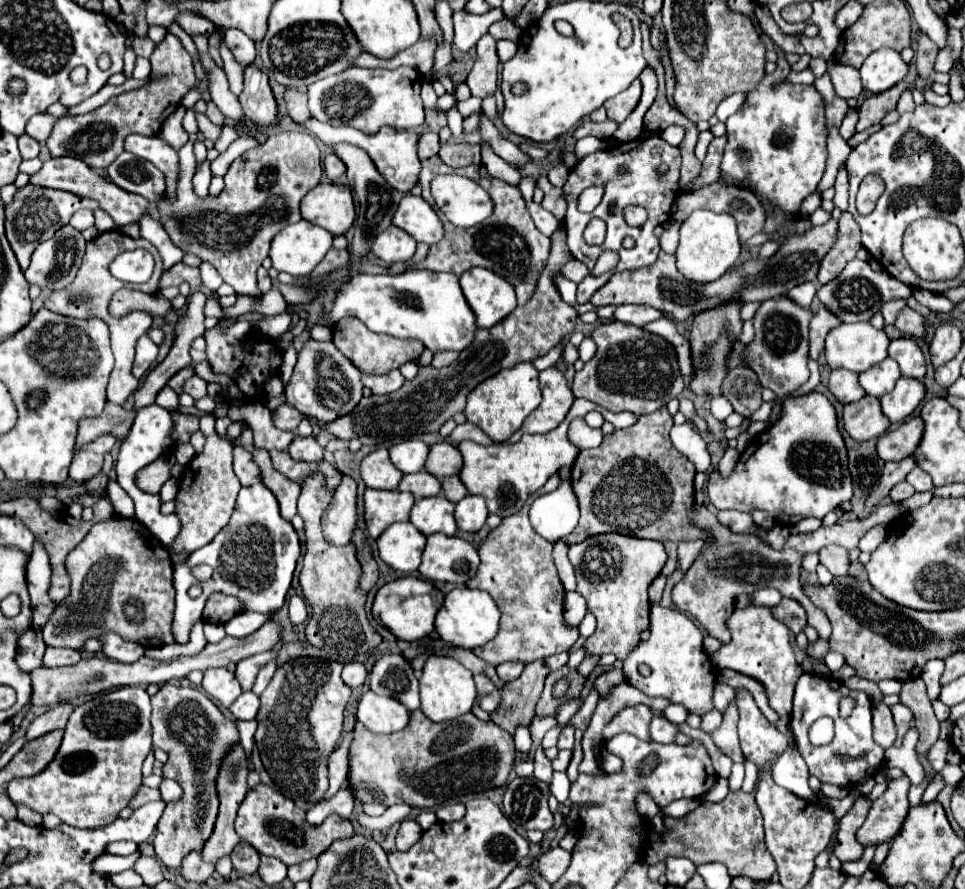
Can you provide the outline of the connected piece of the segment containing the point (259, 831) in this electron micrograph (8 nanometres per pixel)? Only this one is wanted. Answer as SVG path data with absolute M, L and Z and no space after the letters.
M259 783L257 787L249 789L247 797L243 799L243 805L237 811L235 831L243 841L253 845L259 853L277 857L277 859L285 861L287 865L293 865L293 863L299 863L299 861L305 861L311 857L319 857L323 853L323 849L327 849L335 839L351 837L353 825L349 819L331 815L325 819L325 823L321 827L311 827L305 821L301 807L297 807L291 799L277 793L275 789Z

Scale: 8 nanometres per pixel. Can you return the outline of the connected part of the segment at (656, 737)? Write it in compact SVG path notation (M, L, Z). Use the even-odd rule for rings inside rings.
M653 717L651 721L651 739L657 743L675 743L679 727L663 717Z

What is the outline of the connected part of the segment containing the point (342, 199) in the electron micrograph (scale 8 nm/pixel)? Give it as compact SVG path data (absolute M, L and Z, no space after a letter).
M319 183L315 189L311 189L303 197L301 217L305 221L311 221L313 225L319 225L319 227L327 229L331 235L343 235L355 219L355 205L353 205L351 189L345 187L345 185L337 185L337 183Z

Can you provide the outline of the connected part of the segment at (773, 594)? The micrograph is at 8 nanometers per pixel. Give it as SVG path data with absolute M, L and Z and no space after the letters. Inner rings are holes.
M761 589L761 591L755 591L751 595L751 603L753 607L763 607L763 605L777 605L779 603L779 591L775 589Z

